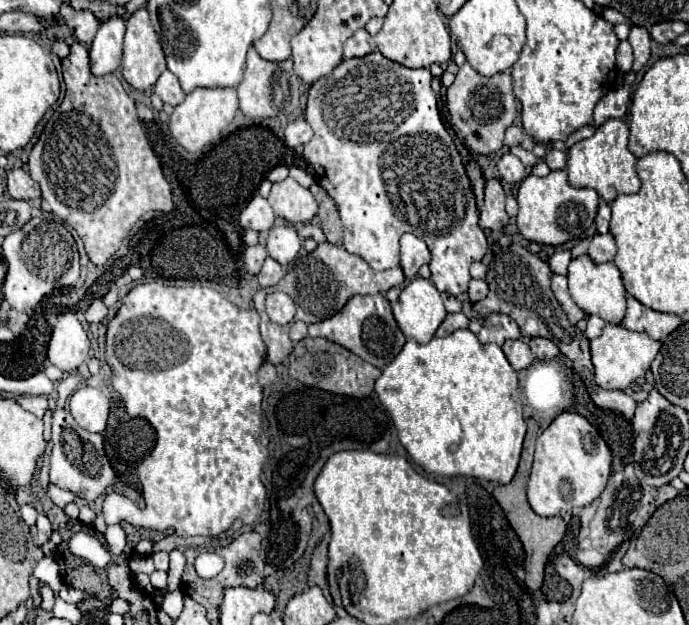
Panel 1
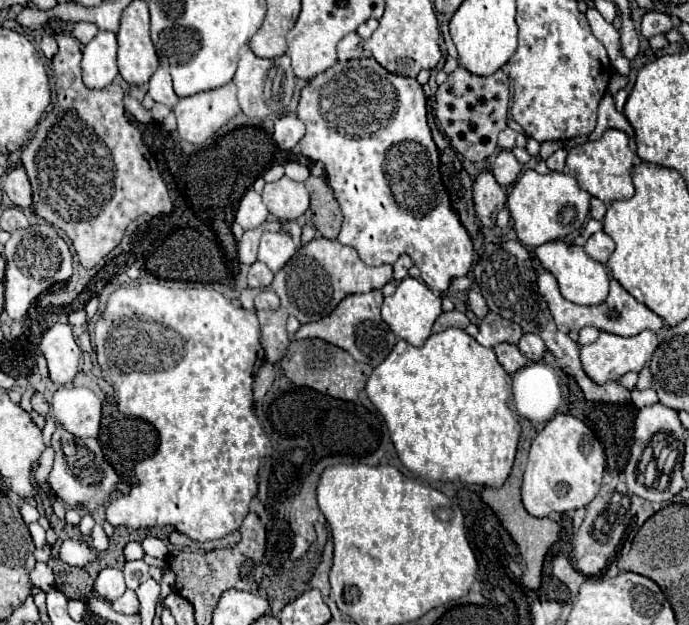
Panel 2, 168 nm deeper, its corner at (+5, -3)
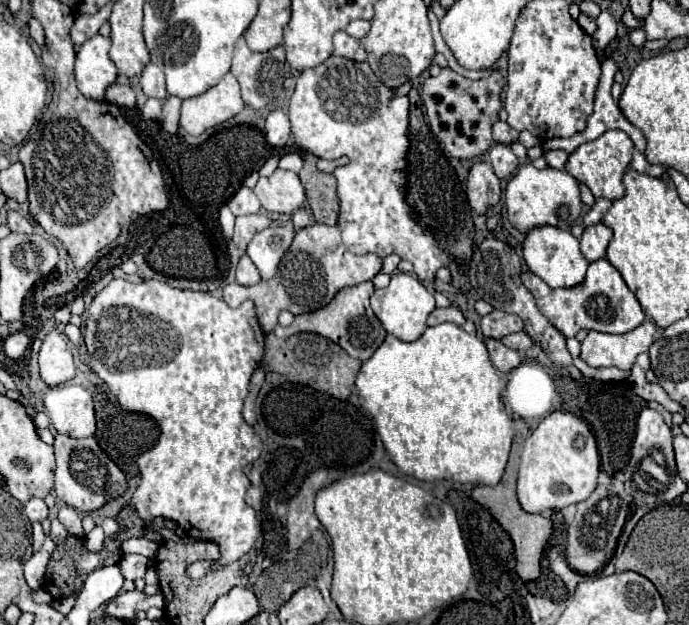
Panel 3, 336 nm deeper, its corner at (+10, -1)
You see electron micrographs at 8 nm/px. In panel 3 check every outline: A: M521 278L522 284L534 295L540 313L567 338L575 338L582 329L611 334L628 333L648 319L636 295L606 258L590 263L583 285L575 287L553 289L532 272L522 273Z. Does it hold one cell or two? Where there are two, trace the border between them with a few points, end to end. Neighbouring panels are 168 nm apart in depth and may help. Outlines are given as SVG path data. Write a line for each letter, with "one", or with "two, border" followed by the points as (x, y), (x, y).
A: one

